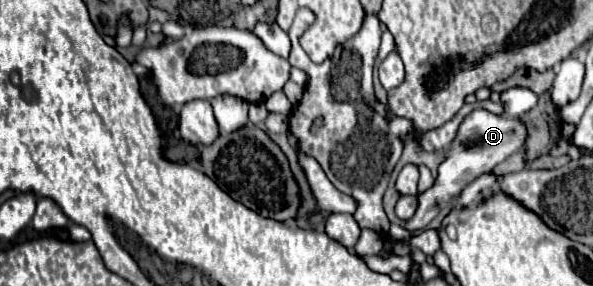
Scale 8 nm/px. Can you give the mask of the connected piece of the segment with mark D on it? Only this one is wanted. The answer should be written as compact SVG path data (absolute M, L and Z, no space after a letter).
M473 109L463 121L461 127L449 147L445 147L445 159L439 163L435 183L417 195L417 211L413 219L405 223L409 231L421 231L427 227L427 223L445 209L451 201L455 201L461 191L479 175L493 171L499 163L503 163L507 157L511 157L515 151L521 151L525 147L527 139L527 127L521 117L509 117L509 115L495 115L485 109Z

